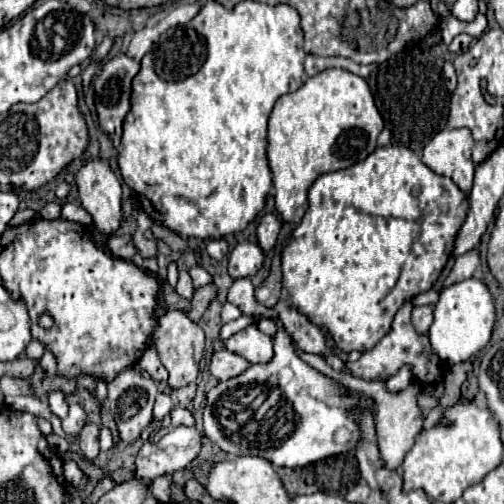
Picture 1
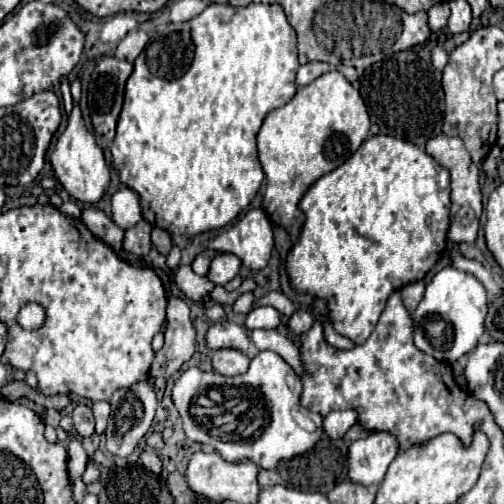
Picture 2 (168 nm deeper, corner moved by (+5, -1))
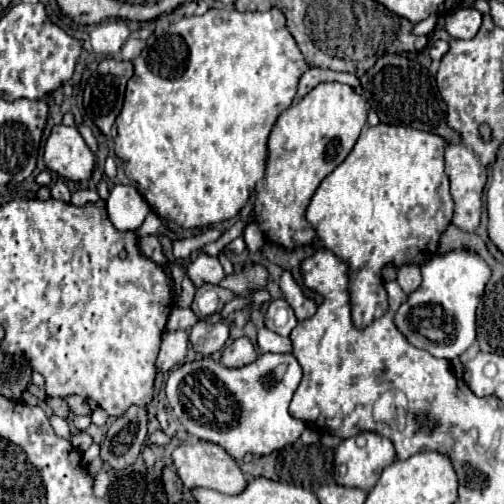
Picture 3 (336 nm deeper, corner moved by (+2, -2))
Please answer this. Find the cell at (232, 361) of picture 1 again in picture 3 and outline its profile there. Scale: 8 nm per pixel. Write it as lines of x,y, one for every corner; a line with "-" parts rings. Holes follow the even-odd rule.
238,338
222,352
222,364
228,368
242,368
258,358
252,342
248,338

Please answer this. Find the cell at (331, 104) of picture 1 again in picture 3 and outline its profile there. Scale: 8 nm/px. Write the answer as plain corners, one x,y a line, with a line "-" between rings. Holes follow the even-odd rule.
340,82
318,84
278,116
268,138
266,176
254,202
254,218
272,242
288,250
316,244
316,232
308,228
304,212
320,182
352,152
366,126
366,116
368,108
362,96

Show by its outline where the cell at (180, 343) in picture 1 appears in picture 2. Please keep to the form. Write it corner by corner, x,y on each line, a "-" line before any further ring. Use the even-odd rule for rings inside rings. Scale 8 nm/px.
171,297
167,303
167,323
165,323
165,345
155,355
151,365
153,377
171,377
183,363
187,363
195,353
195,329
191,321
189,305

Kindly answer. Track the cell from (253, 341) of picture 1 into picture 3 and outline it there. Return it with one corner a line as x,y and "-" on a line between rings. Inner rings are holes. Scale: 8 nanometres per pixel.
224,320
216,322
216,324
198,322
198,324
190,330
192,348
194,348
198,354
202,354
202,356
212,356
214,352
220,352
228,338
230,338
230,324
224,322

